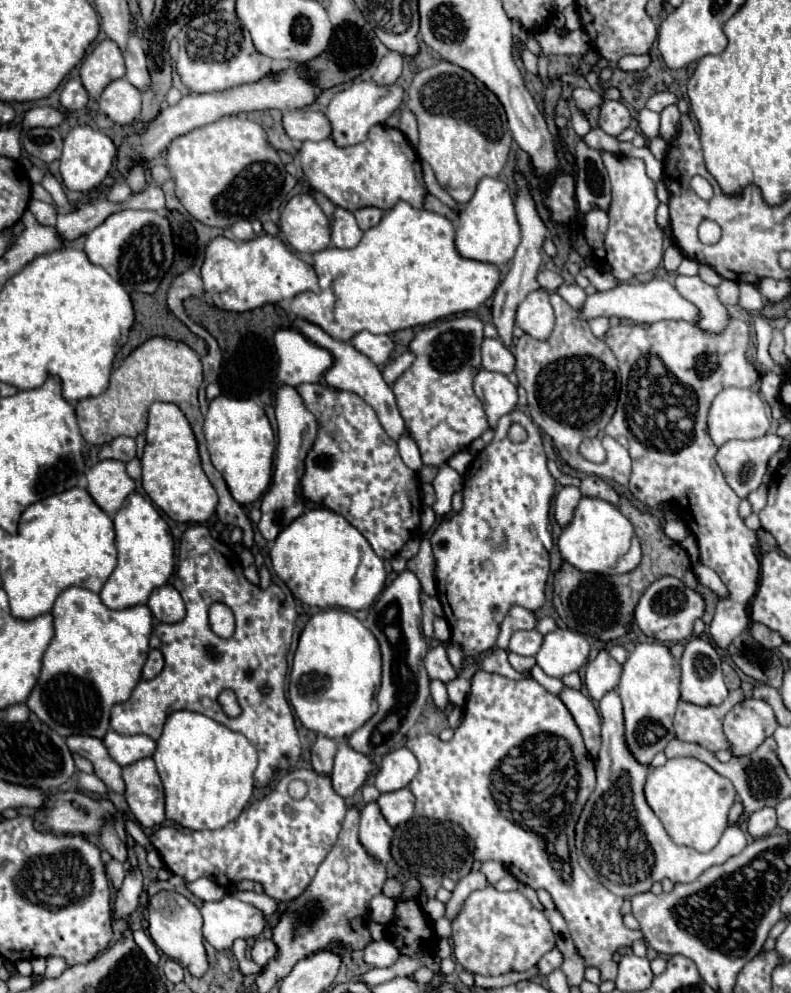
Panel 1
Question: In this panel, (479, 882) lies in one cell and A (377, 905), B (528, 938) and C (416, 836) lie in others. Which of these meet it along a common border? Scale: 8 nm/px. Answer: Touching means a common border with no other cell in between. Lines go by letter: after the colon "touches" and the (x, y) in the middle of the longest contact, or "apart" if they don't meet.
A: apart
B: touches (466, 898)
C: touches (464, 876)

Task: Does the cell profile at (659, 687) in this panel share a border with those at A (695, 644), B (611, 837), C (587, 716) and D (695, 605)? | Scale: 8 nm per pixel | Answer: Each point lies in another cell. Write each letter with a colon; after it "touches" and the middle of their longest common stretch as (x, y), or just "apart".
A: touches (679, 679)
B: touches (624, 734)
C: apart
D: touches (656, 640)

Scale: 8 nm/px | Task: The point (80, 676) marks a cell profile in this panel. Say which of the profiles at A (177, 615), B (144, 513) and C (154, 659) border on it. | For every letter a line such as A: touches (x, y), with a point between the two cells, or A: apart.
A: touches (151, 612)
B: touches (117, 609)
C: touches (144, 664)

